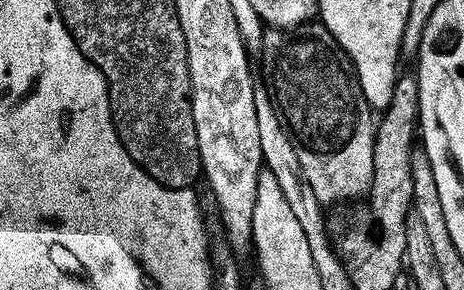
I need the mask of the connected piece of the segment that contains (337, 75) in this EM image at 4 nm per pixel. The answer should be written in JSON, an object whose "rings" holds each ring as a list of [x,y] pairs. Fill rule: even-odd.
{"rings":[[[306,23],[296,29],[266,28],[261,40],[261,77],[270,95],[270,103],[277,112],[279,123],[290,137],[297,168],[310,185],[315,199],[322,207],[337,205],[340,201],[364,198],[373,184],[373,147],[377,138],[375,113],[370,109],[351,59],[343,47],[320,23]]]}

